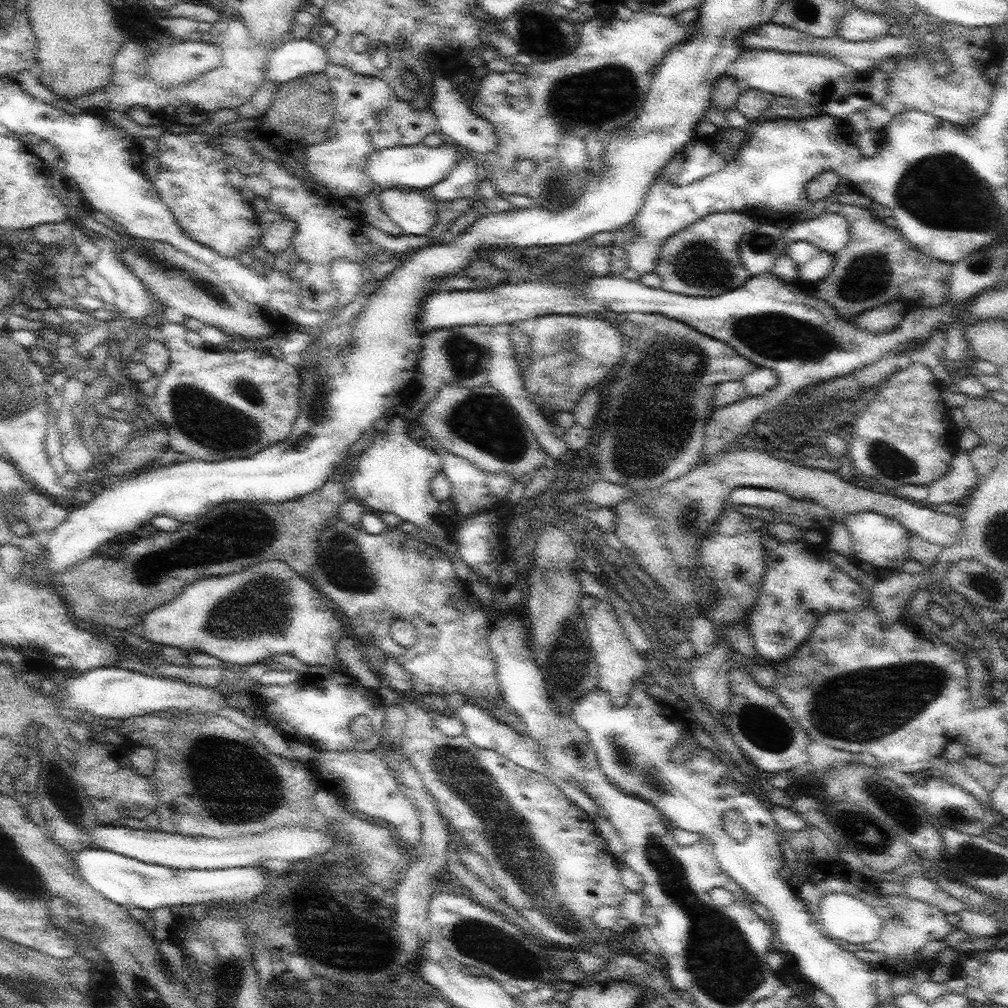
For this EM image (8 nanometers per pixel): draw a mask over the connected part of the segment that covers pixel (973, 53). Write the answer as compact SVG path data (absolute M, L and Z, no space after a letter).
M948 23L945 29L940 28L943 32L943 50L953 68L950 76L946 78L952 86L964 86L964 88L930 88L930 72L914 72L914 62L908 62L906 57L897 62L891 74L886 100L864 111L868 118L869 130L883 133L894 117L908 111L927 112L962 127L986 115L992 104L995 89L985 72L990 61L1000 55L994 35L991 34L991 27L970 28Z

